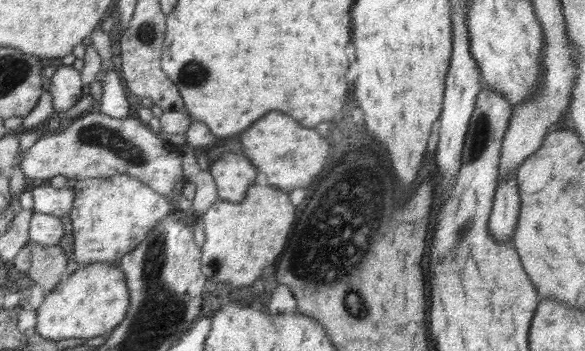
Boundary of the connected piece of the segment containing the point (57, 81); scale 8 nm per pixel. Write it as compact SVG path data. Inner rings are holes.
M58 65L51 78L49 92L53 98L54 113L70 110L84 95L82 93L81 72L72 66Z

